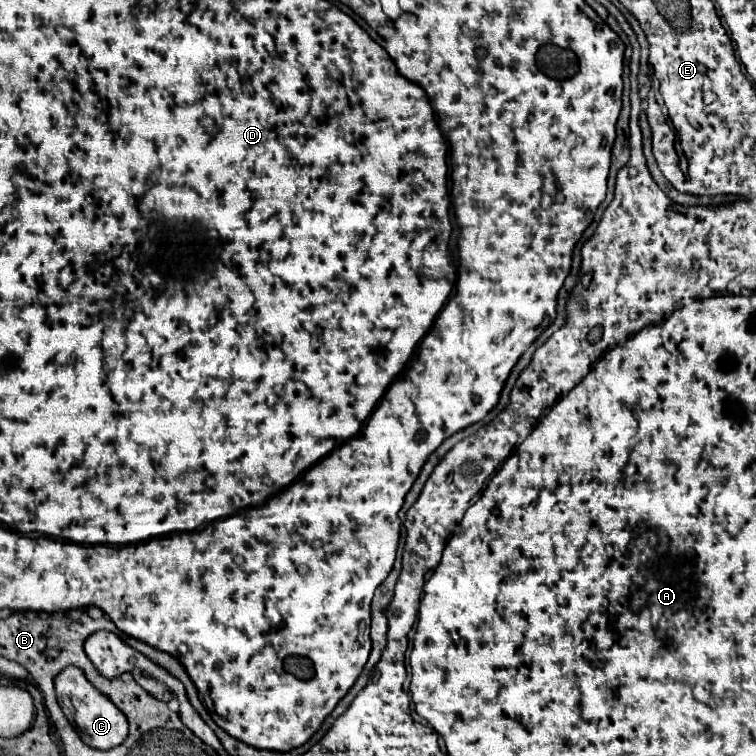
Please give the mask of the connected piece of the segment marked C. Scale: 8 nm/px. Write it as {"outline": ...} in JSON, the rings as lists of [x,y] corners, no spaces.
{"outline":[[[65,668],[55,676],[55,690],[57,690],[57,700],[59,706],[63,708],[65,718],[77,728],[79,738],[99,750],[109,750],[119,746],[127,738],[127,718],[125,714],[99,690],[93,688],[93,684],[85,678],[85,674],[79,668]]]}

